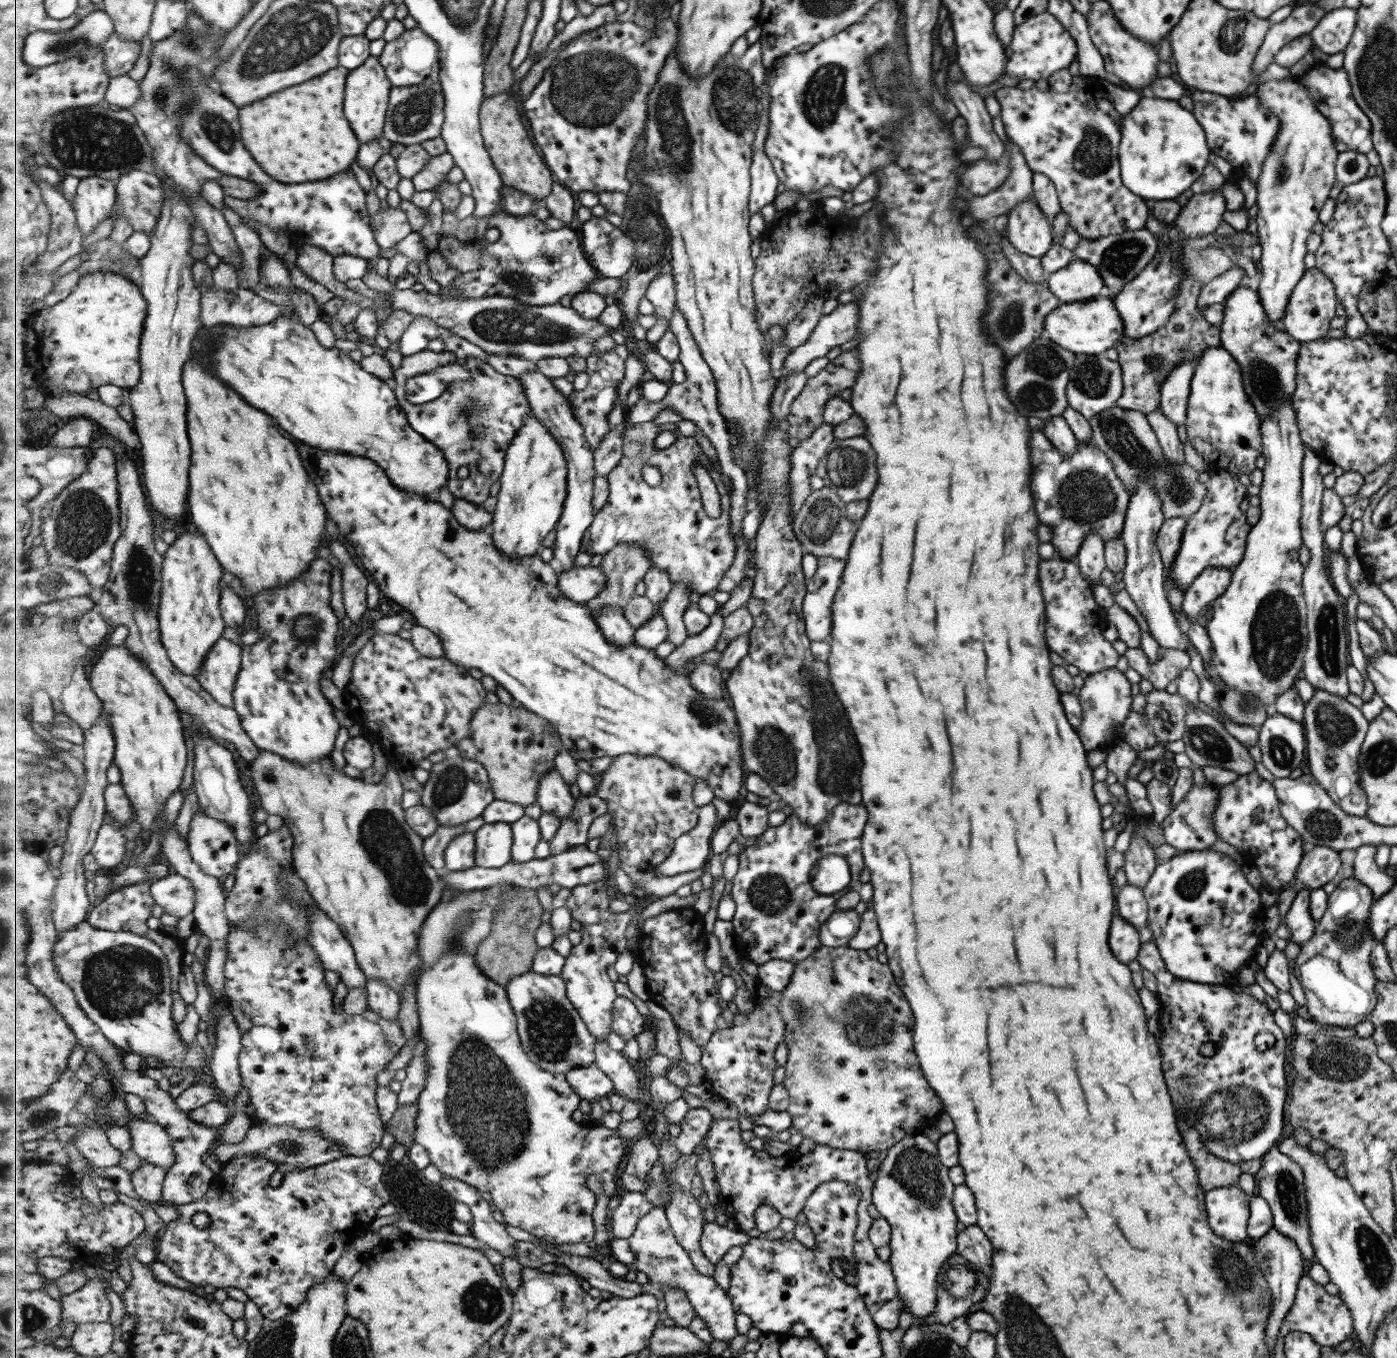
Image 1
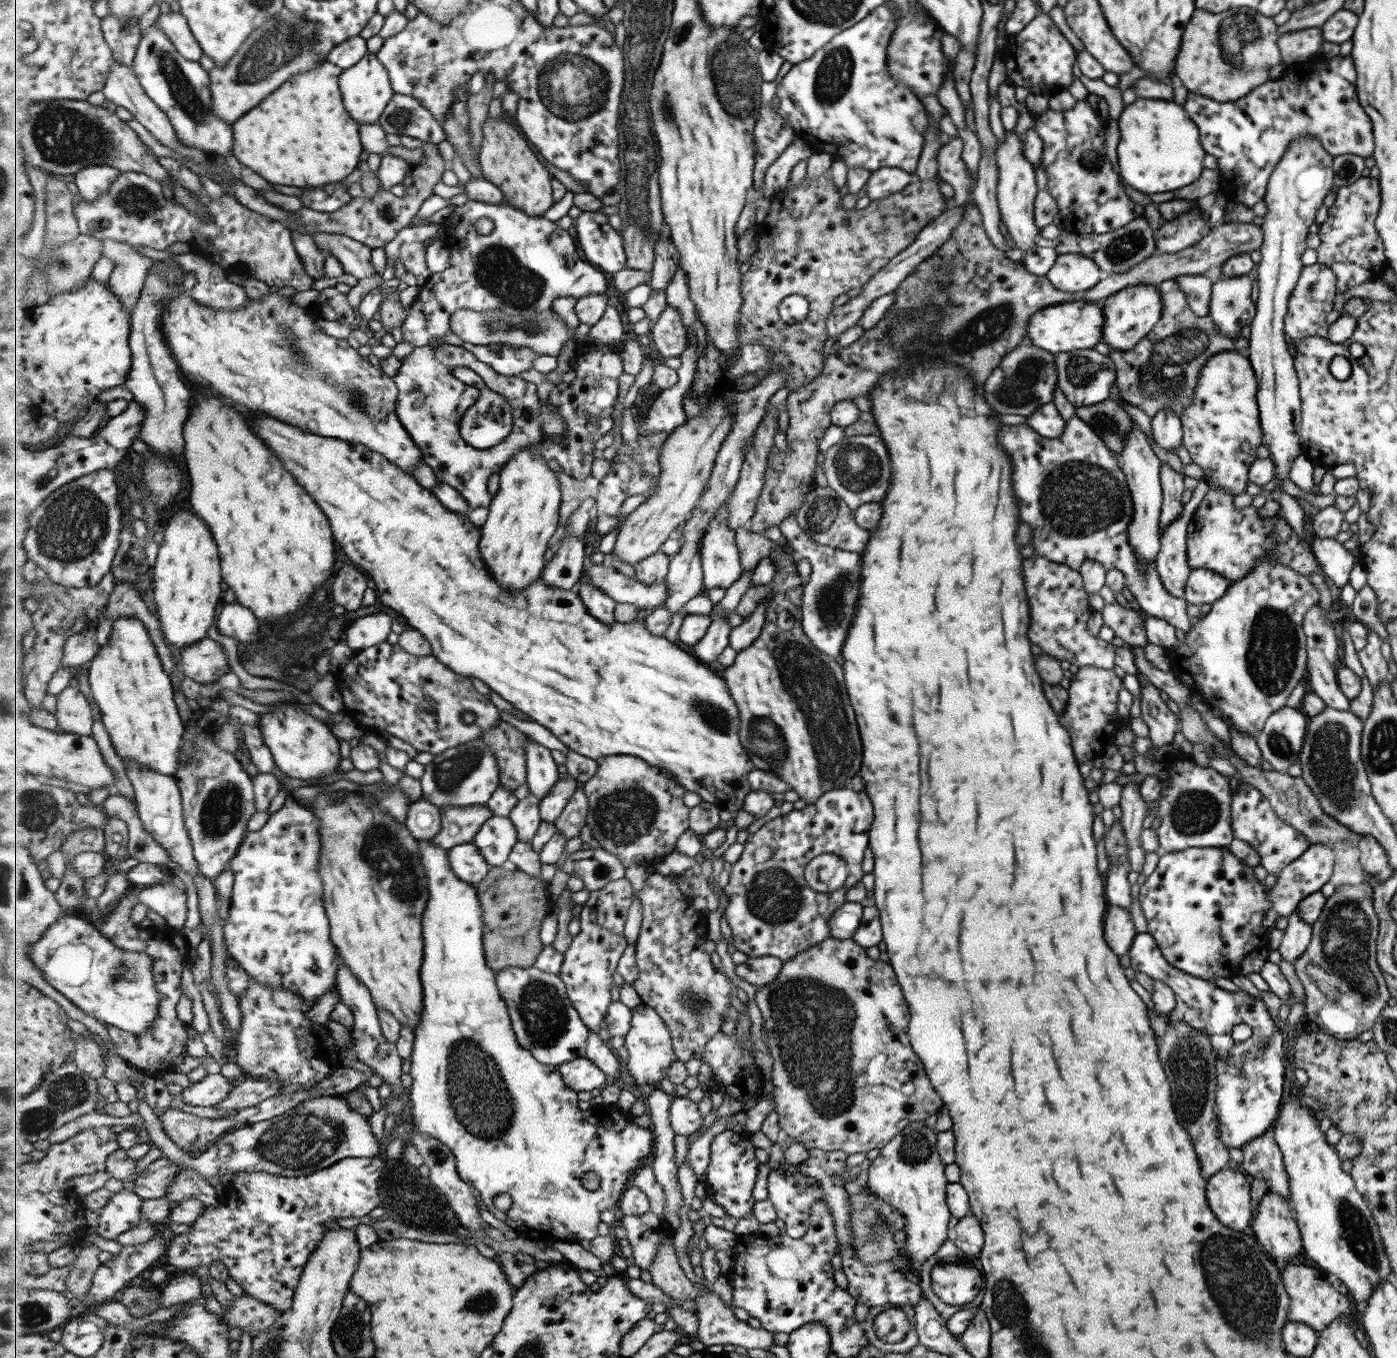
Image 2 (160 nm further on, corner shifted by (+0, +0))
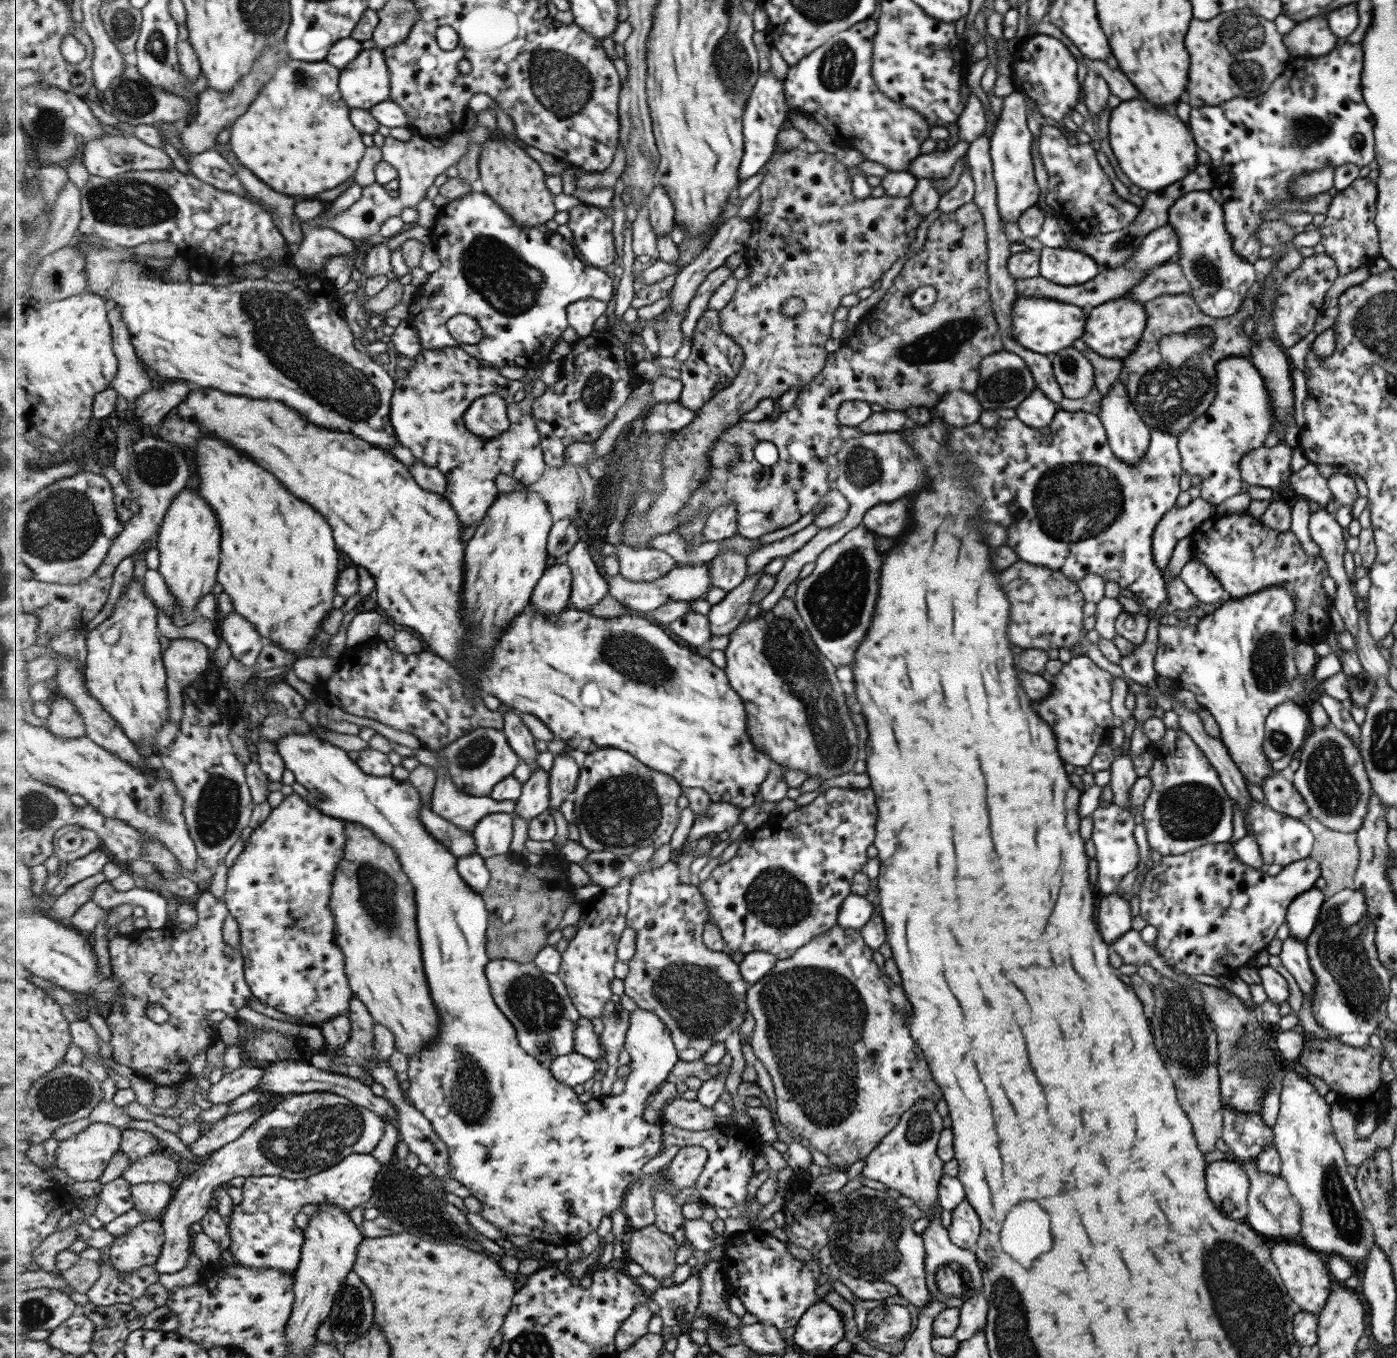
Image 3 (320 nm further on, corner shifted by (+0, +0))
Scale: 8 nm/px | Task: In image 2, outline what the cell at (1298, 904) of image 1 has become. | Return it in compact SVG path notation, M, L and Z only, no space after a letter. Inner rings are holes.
M1296 910L1287 918L1288 921L1286 927L1282 930L1283 935L1277 952L1283 960L1293 964L1309 944L1311 927L1299 918Z

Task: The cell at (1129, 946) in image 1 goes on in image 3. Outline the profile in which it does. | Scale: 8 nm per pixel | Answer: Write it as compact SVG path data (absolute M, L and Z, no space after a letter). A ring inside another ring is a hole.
M1115 892L1099 895L1096 904L1096 928L1105 944L1110 945L1116 938L1131 929L1131 910L1125 899Z

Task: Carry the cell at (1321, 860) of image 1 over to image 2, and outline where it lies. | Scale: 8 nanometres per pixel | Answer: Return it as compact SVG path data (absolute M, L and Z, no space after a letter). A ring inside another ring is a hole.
M1311 844L1301 856L1279 871L1279 874L1276 876L1275 884L1273 884L1269 890L1265 891L1261 881L1257 879L1257 876L1255 877L1255 875L1253 875L1252 867L1246 865L1242 860L1239 860L1239 858L1232 856L1227 847L1185 848L1173 853L1161 852L1153 872L1146 876L1146 880L1140 885L1138 891L1138 901L1145 918L1146 932L1153 937L1162 957L1173 966L1173 968L1177 968L1177 970L1189 974L1190 976L1195 976L1211 982L1213 982L1215 978L1227 977L1227 972L1233 970L1235 966L1239 966L1239 962L1243 960L1243 956L1246 956L1253 949L1259 948L1258 944L1261 942L1261 936L1269 932L1269 922L1271 920L1276 917L1289 916L1296 910L1300 900L1303 900L1308 894L1319 891L1321 886L1323 886L1325 882L1328 882L1333 868L1332 862L1333 851L1331 851L1331 849L1321 846L1321 844Z

